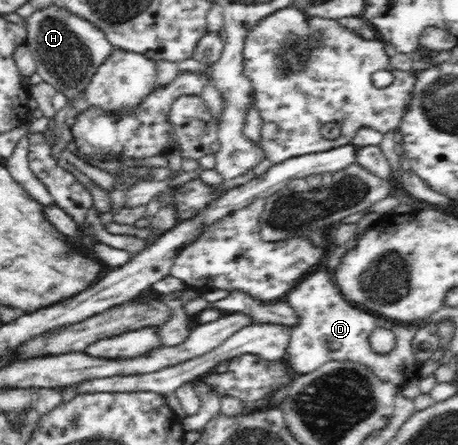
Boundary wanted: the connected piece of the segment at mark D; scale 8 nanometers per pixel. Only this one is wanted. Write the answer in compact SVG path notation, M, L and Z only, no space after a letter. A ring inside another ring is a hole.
M319 265L308 272L284 296L284 300L294 307L296 315L300 319L291 328L290 341L285 353L286 361L293 372L300 375L308 374L318 367L332 362L332 360L339 362L352 360L353 363L370 367L380 379L392 382L396 387L400 387L414 377L418 378L417 372L420 363L414 359L412 340L414 340L420 325L394 326L388 320L380 320L380 318L374 318L372 314L366 314L358 308L352 308L330 275L328 271L325 271L324 266ZM376 328L386 328L395 333L396 343L392 352L378 354L370 347L368 340Z

